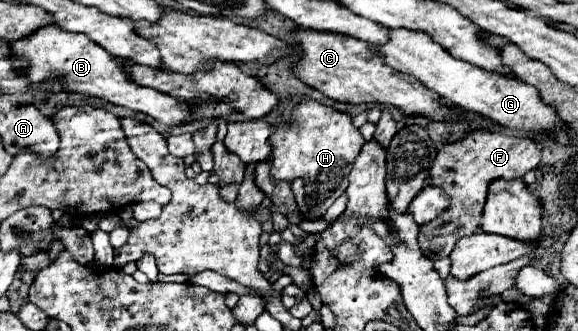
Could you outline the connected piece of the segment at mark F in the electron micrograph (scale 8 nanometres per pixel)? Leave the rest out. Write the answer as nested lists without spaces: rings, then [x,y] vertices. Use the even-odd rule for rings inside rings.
[[[473,131],[467,139],[457,143],[447,143],[439,149],[431,171],[429,171],[429,183],[439,185],[449,199],[449,207],[437,215],[427,225],[419,227],[419,247],[425,257],[449,257],[449,253],[455,247],[457,237],[471,235],[481,225],[481,211],[485,205],[489,183],[495,179],[517,179],[523,177],[527,171],[537,169],[541,159],[541,149],[531,139],[517,139],[517,137],[505,137],[501,133],[491,131]]]

